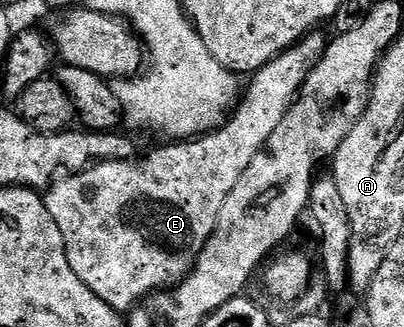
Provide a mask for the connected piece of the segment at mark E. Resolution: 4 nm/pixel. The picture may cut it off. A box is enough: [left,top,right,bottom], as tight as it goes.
[44,31,327,311]

